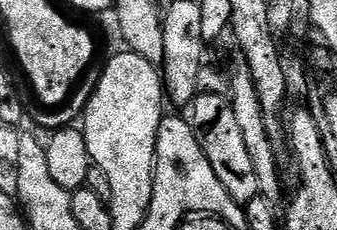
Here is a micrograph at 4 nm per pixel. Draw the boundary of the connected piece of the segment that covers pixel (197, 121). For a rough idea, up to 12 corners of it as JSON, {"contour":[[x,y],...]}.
{"contour":[[199,92],[198,142],[233,201],[258,196],[229,96]]}

